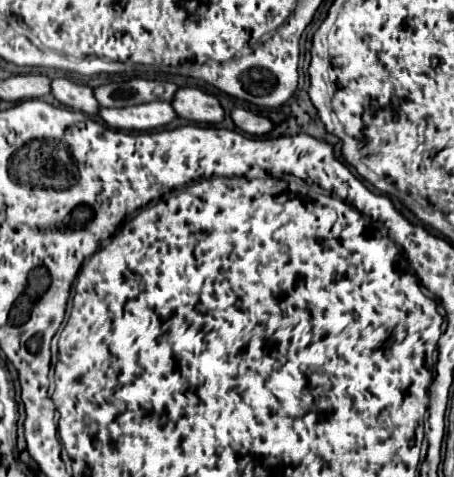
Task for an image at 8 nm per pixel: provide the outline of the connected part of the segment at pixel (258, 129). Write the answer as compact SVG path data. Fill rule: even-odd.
M235 108L231 112L231 118L233 118L233 122L235 122L235 126L239 130L243 130L243 132L247 132L251 136L257 136L257 138L267 136L275 128L275 124L267 116L255 114L255 112L245 110L245 108Z

